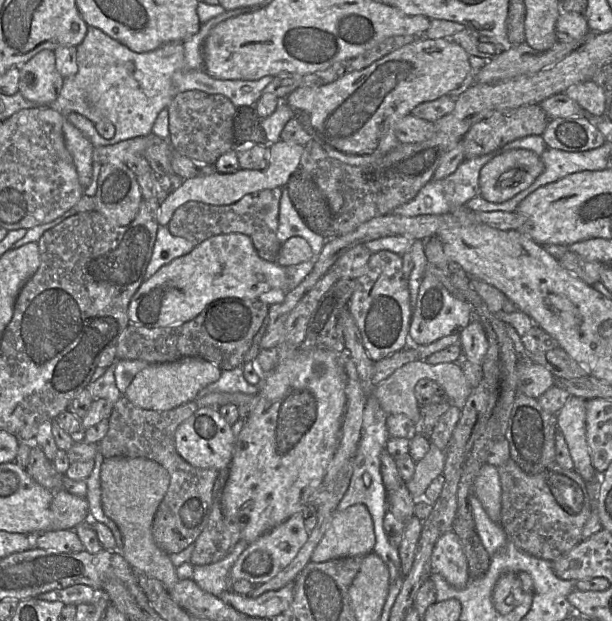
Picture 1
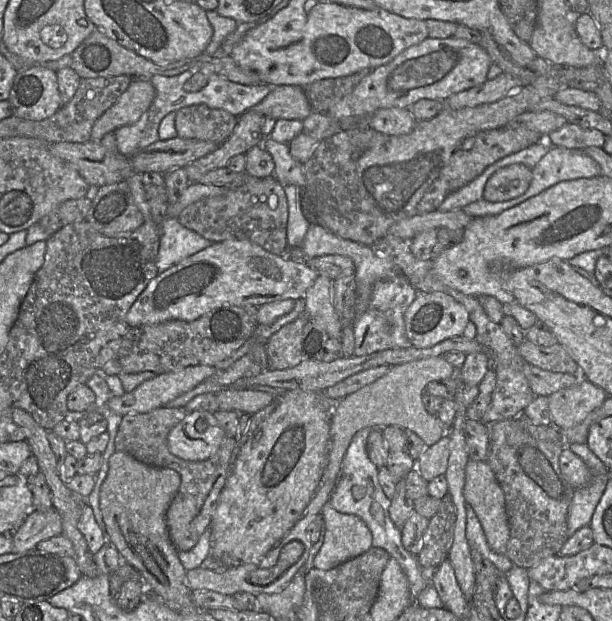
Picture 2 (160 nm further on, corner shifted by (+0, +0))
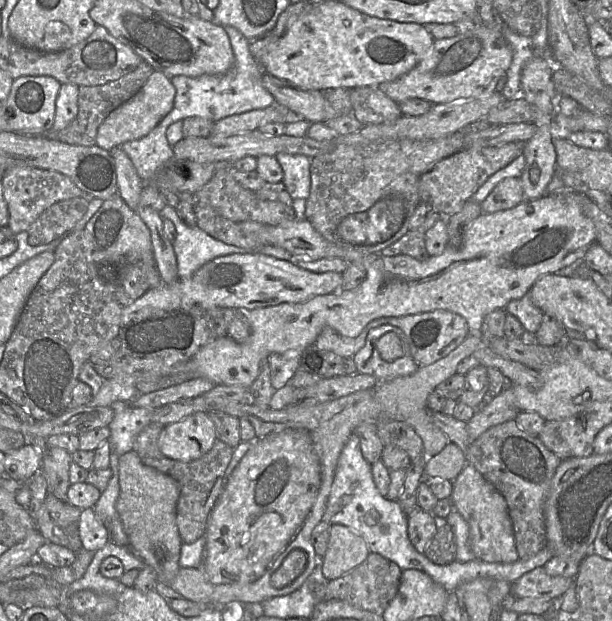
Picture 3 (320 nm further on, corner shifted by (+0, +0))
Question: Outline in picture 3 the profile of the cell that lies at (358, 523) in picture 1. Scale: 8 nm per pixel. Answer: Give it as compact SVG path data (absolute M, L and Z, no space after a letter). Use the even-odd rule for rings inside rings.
M333 524L327 551L322 557L322 573L327 580L337 579L365 561L369 553L358 533L344 525Z

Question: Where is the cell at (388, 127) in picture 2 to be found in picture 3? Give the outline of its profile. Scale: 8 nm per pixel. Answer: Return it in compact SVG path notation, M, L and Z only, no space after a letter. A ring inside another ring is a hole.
M378 87L351 89L350 101L351 114L363 125L391 122L402 115L399 104Z

